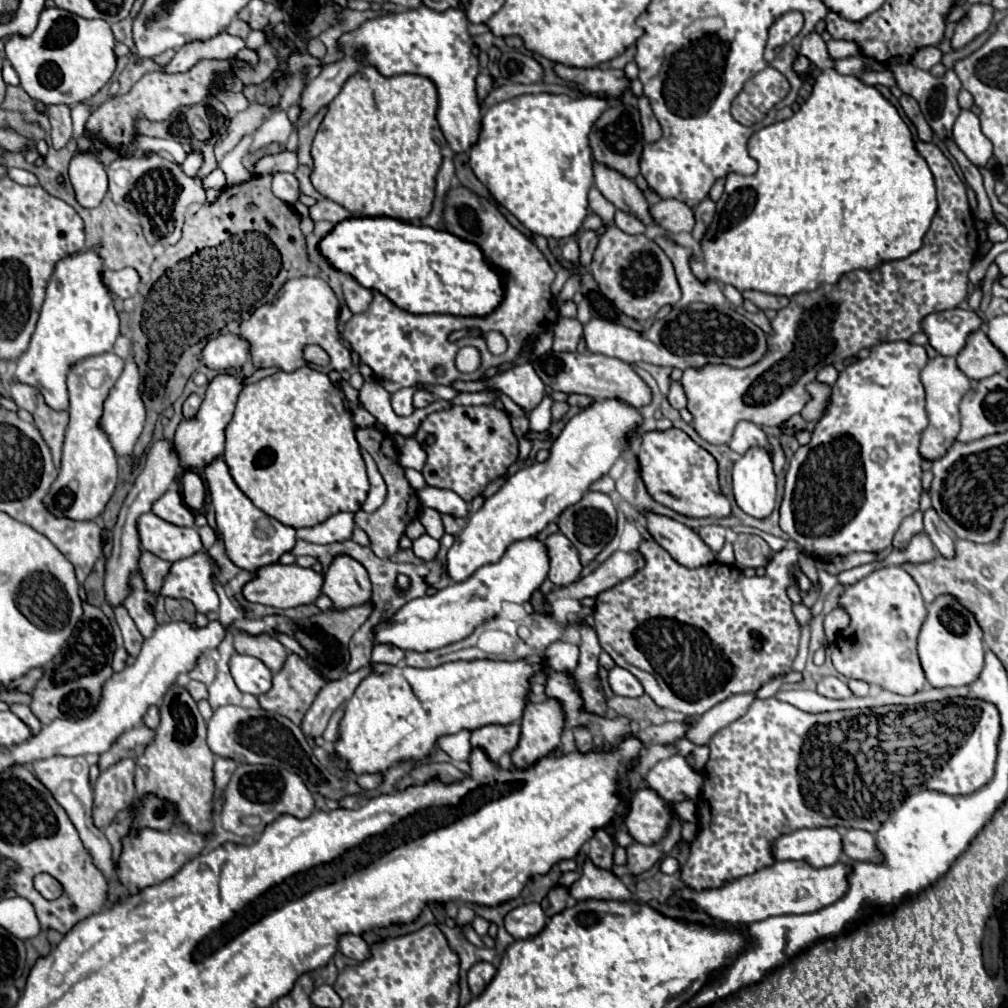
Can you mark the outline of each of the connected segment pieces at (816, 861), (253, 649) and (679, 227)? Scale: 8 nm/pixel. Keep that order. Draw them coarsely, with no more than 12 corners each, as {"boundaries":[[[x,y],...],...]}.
{"boundaries":[[[802,828],[774,842],[778,860],[816,868],[844,856],[836,828]],[[268,634],[234,636],[238,654],[262,660],[272,672],[284,666],[286,648]],[[660,200],[650,208],[666,232],[692,232],[694,210],[680,200]]]}

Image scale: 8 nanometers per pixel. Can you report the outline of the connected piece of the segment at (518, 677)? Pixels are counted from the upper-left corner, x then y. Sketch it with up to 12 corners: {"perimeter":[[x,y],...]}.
{"perimeter":[[546,658],[372,664],[334,756],[382,774],[520,722]]}

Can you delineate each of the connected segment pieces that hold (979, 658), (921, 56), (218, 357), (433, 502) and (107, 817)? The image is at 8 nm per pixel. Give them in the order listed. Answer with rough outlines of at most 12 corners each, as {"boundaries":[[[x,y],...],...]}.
{"boundaries":[[[940,594],[918,654],[936,688],[974,682],[984,666],[976,616]],[[920,48],[912,56],[916,68],[932,68],[942,56],[932,48]],[[238,334],[210,340],[202,364],[214,370],[242,368],[248,342]],[[436,486],[418,490],[426,508],[468,518],[468,504],[454,492]],[[134,760],[100,772],[92,818],[106,828],[136,798]]]}

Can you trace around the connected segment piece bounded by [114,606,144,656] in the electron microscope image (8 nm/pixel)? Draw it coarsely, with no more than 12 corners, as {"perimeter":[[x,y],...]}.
{"perimeter":[[116,606],[118,626],[124,636],[124,648],[138,656],[144,642],[124,606]]}

